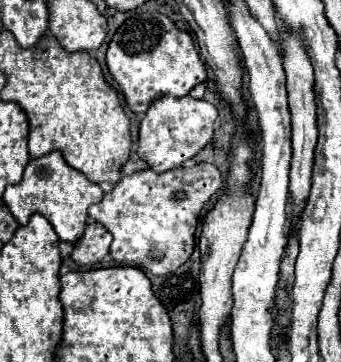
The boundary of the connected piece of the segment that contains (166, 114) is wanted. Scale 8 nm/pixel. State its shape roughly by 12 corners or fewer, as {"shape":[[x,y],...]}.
{"shape":[[191,96],[155,100],[137,156],[177,168],[213,138],[217,108]]}

